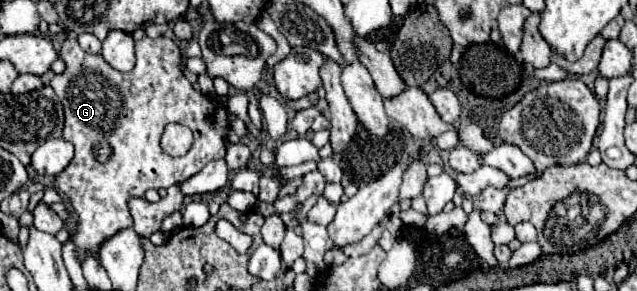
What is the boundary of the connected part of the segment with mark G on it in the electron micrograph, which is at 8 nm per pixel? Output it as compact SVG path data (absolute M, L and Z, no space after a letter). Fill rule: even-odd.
M145 36L135 42L137 64L133 72L127 74L113 70L101 54L93 56L83 52L75 38L63 42L59 56L65 60L67 70L53 76L51 88L65 104L63 138L73 142L75 158L55 178L55 186L61 194L69 196L77 214L73 244L79 262L83 262L87 254L97 258L101 246L109 238L133 224L127 208L131 196L143 196L151 186L159 190L181 184L197 174L207 162L223 160L229 144L231 118L221 102L197 92L183 76L183 56L171 38ZM169 122L191 128L195 136L185 156L174 158L161 148L161 134ZM103 140L113 148L113 156L107 164L99 164L93 156L93 146Z

